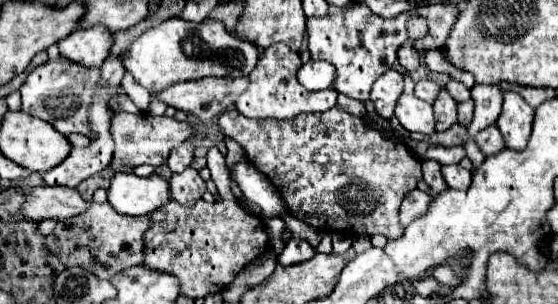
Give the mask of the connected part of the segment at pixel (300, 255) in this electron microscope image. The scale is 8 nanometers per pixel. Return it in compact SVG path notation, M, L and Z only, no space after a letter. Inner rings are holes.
M290 238L282 250L282 254L278 256L278 264L282 266L294 266L294 264L300 264L300 262L306 262L314 256L314 250L312 246L302 240L302 238Z

